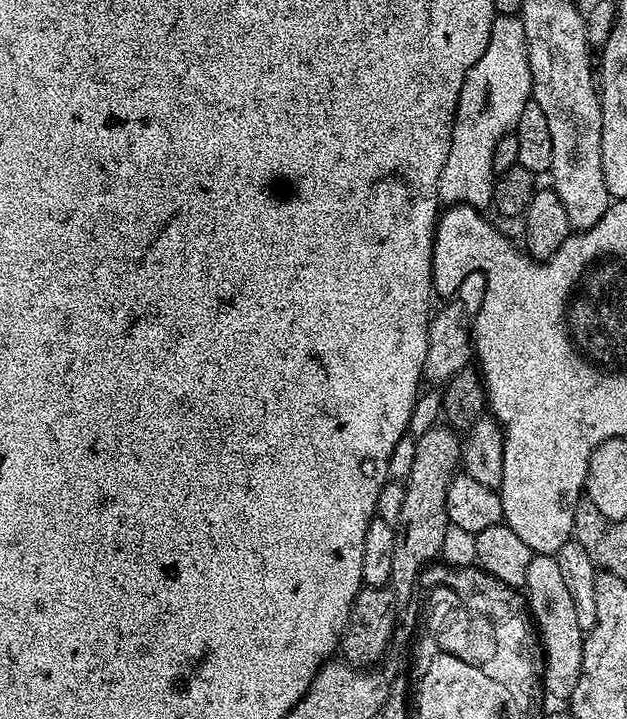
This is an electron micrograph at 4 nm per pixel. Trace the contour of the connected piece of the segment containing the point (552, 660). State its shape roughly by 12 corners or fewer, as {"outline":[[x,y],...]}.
{"outline":[[555,555],[523,589],[545,655],[543,689],[571,699],[585,633]]}

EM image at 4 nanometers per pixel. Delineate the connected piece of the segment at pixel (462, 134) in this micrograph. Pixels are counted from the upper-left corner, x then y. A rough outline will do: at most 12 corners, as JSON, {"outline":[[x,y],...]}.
{"outline":[[497,15],[458,94],[445,205],[492,208],[494,146],[532,100],[524,22]]}

